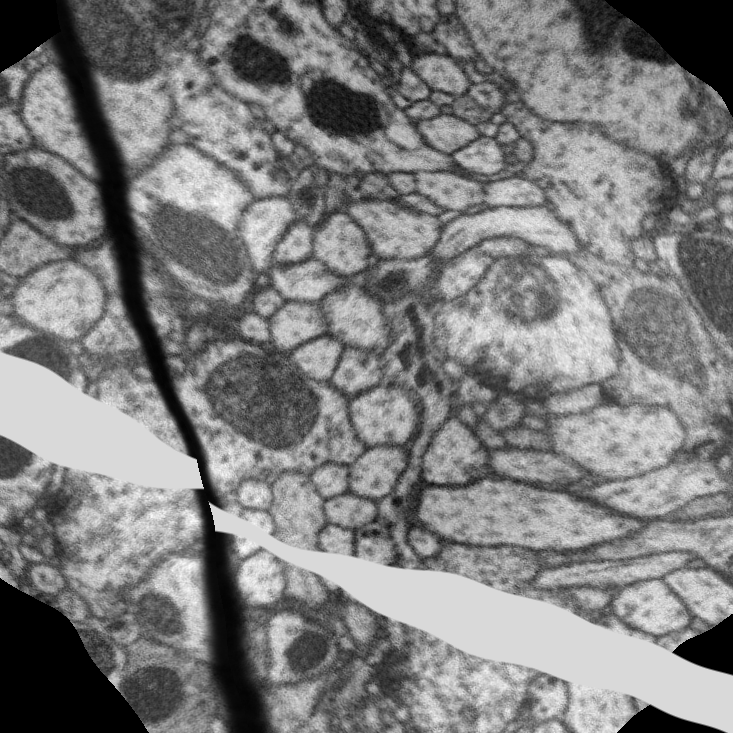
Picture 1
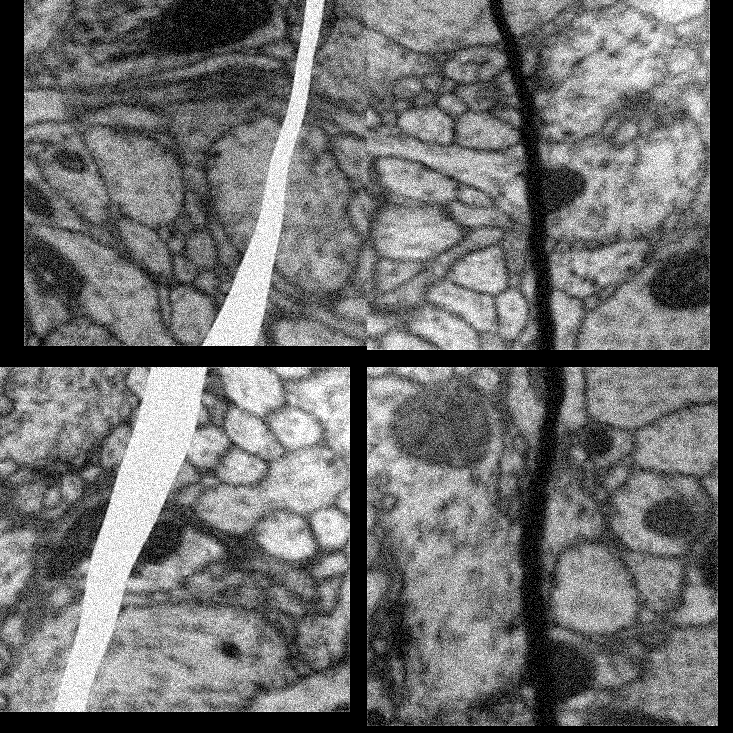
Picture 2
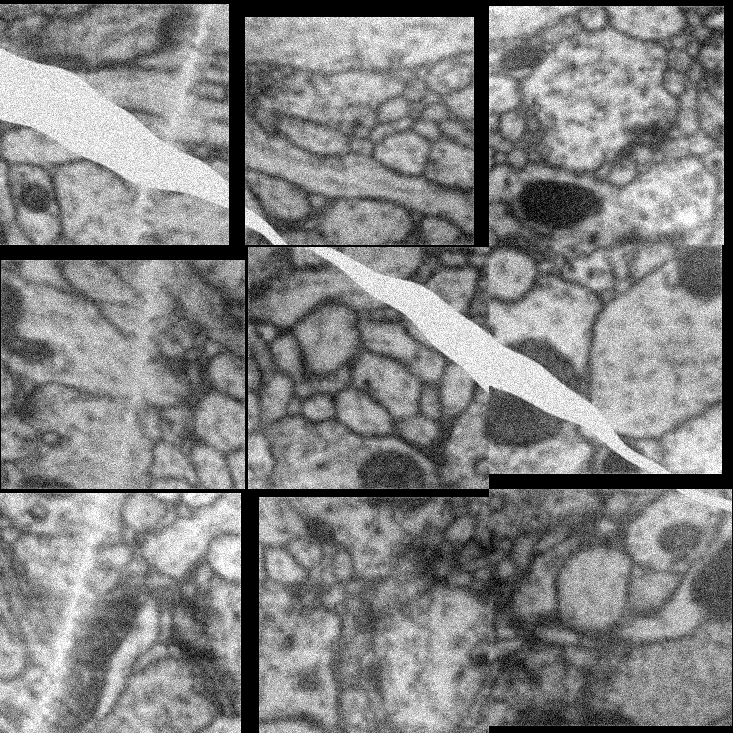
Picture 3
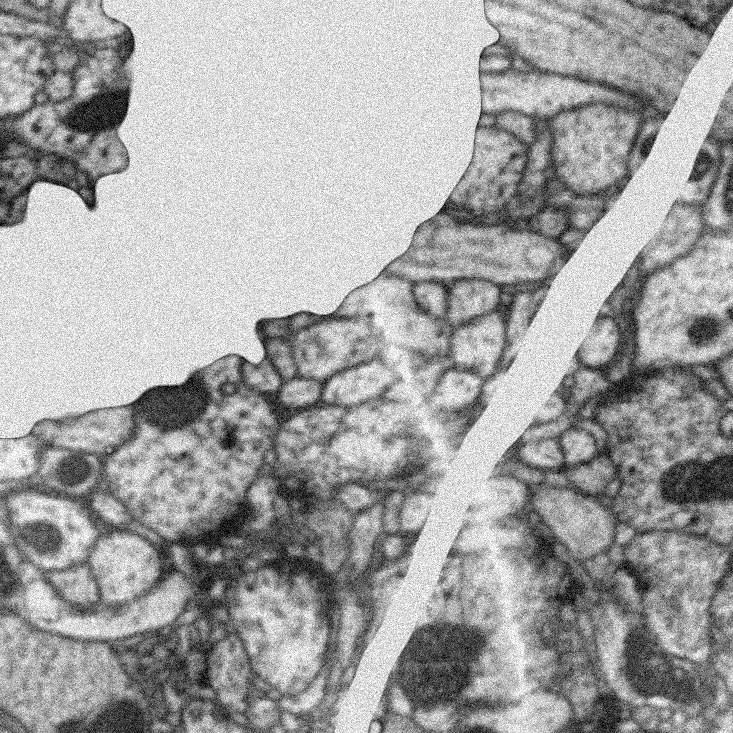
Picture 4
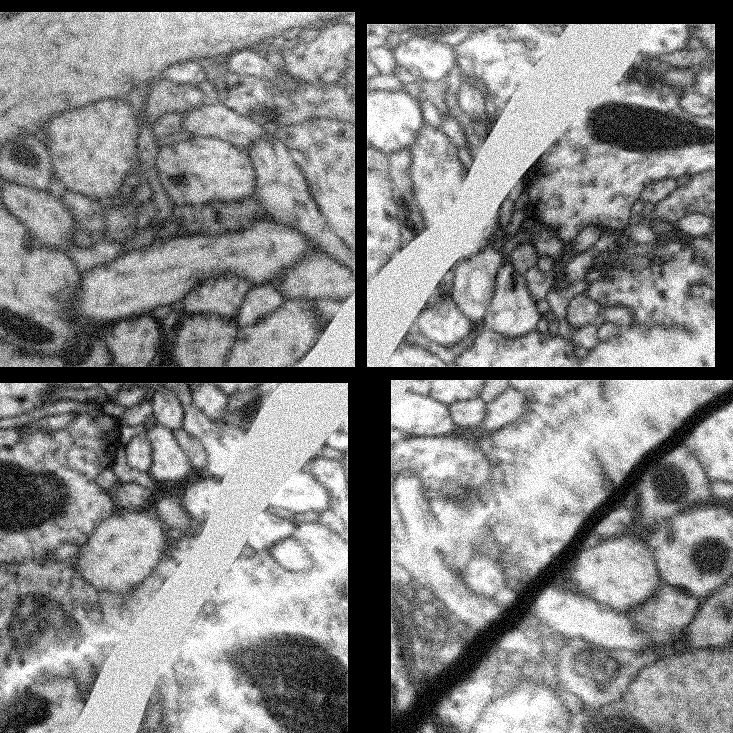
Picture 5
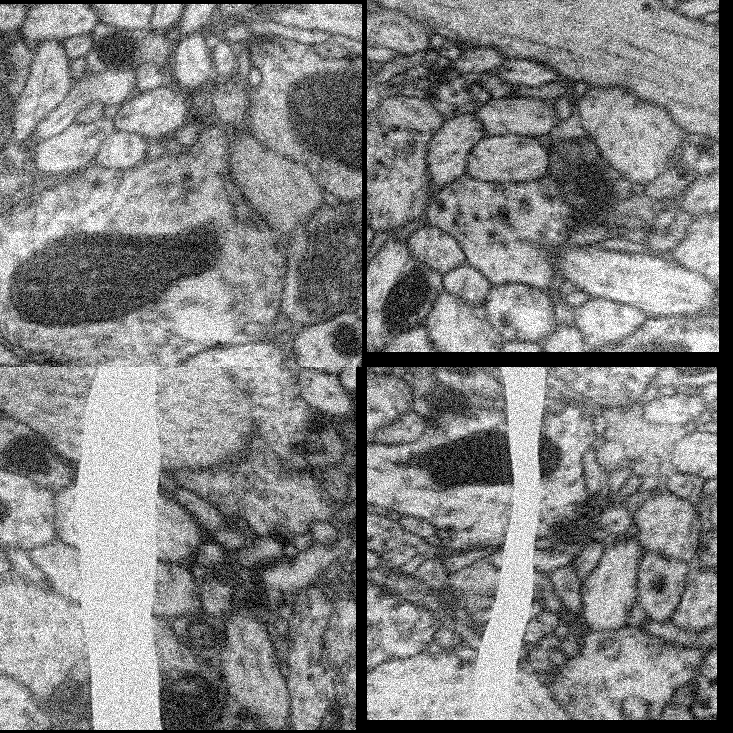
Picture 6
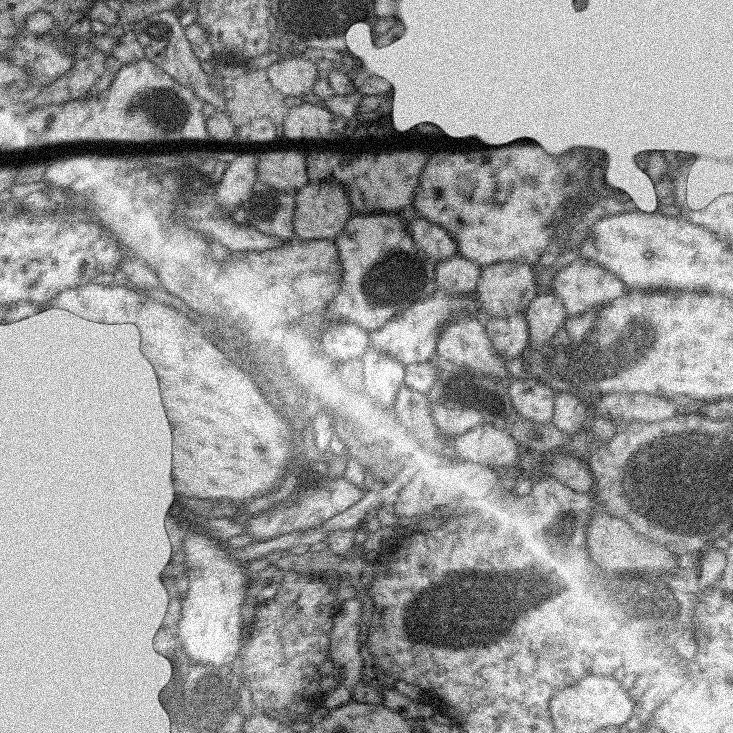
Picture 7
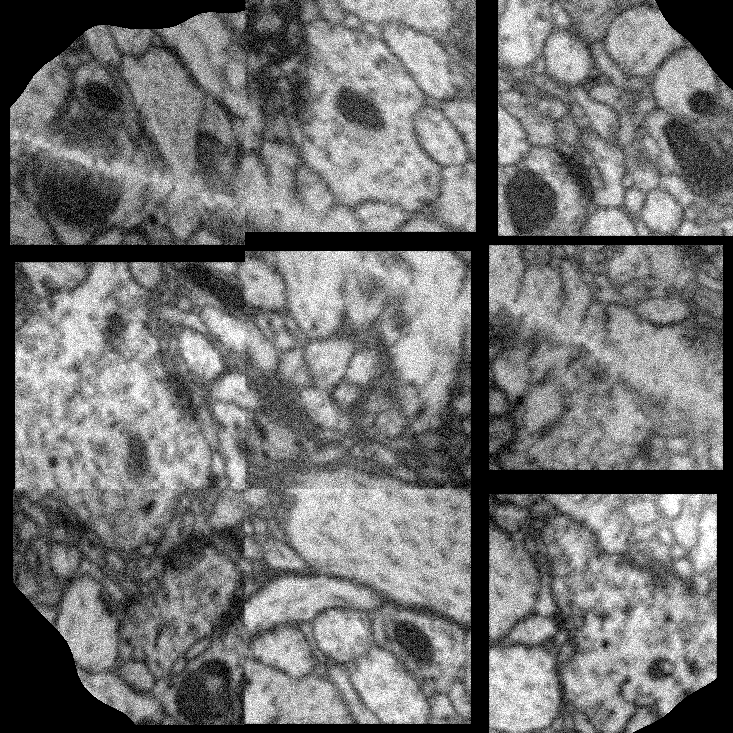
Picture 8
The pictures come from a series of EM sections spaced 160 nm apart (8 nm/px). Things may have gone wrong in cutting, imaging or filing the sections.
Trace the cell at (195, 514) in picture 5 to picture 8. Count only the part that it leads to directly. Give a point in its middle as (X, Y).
(233, 333)

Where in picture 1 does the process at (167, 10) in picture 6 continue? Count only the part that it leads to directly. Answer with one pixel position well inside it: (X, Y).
(331, 481)

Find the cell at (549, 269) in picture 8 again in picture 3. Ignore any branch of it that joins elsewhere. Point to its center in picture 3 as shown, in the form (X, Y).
(450, 165)

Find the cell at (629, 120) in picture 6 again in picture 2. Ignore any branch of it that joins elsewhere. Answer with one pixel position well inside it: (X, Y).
(142, 181)

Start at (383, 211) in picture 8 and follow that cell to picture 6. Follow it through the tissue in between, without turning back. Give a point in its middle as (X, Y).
(440, 249)

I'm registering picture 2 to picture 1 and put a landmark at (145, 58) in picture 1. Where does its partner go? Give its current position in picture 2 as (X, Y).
(679, 275)

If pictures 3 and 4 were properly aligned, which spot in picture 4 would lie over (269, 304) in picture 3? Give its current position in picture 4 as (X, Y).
(434, 261)

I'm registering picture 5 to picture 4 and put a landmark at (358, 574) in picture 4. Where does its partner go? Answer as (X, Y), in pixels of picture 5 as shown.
(399, 624)

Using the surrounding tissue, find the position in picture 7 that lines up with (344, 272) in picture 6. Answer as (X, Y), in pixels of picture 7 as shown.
(657, 616)

